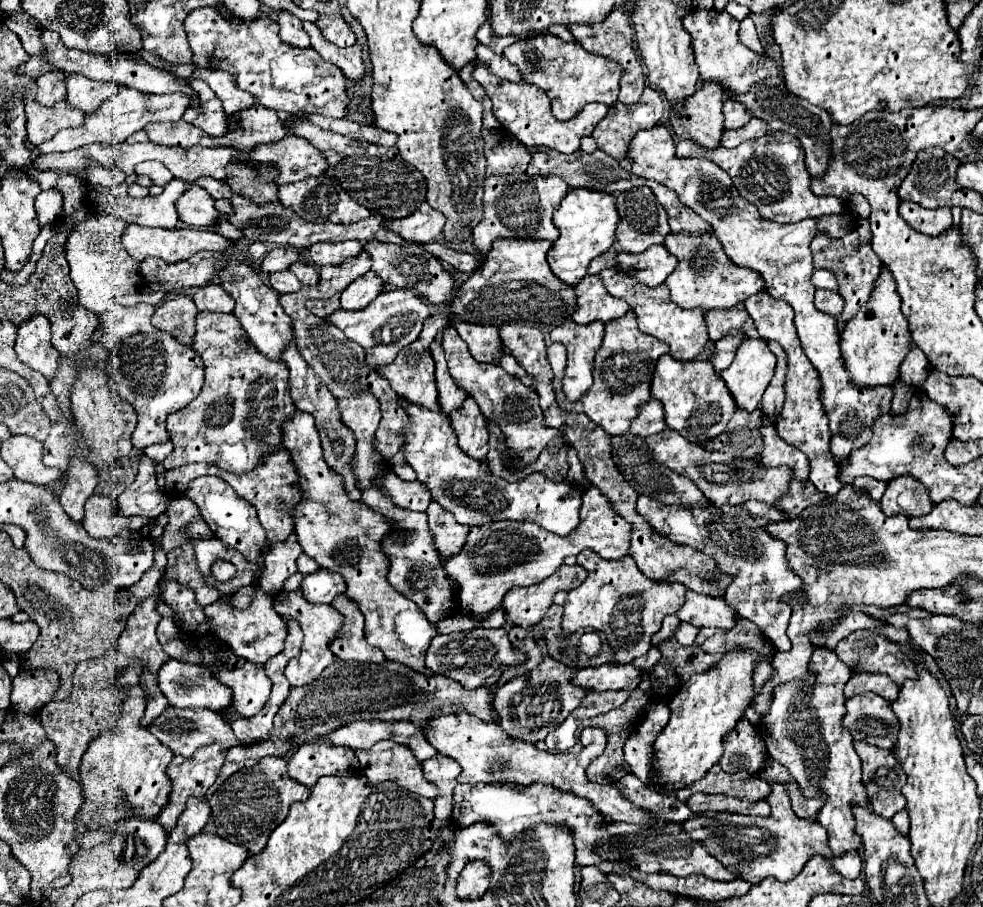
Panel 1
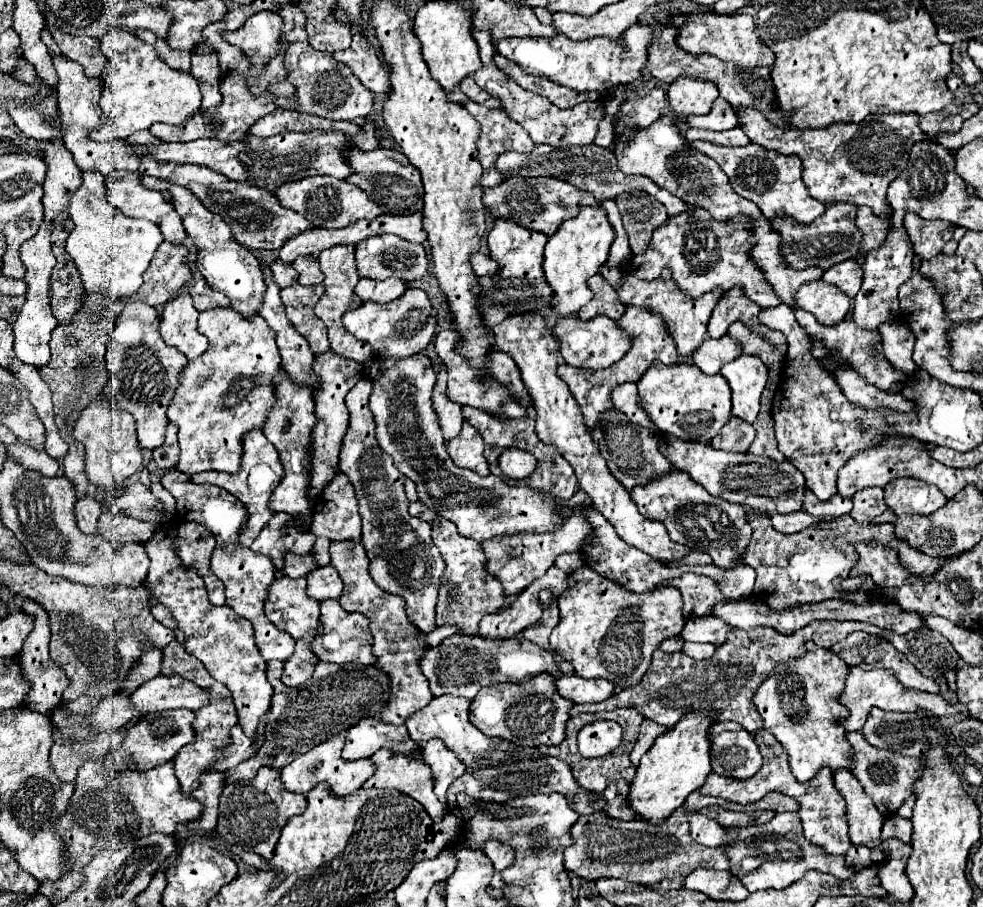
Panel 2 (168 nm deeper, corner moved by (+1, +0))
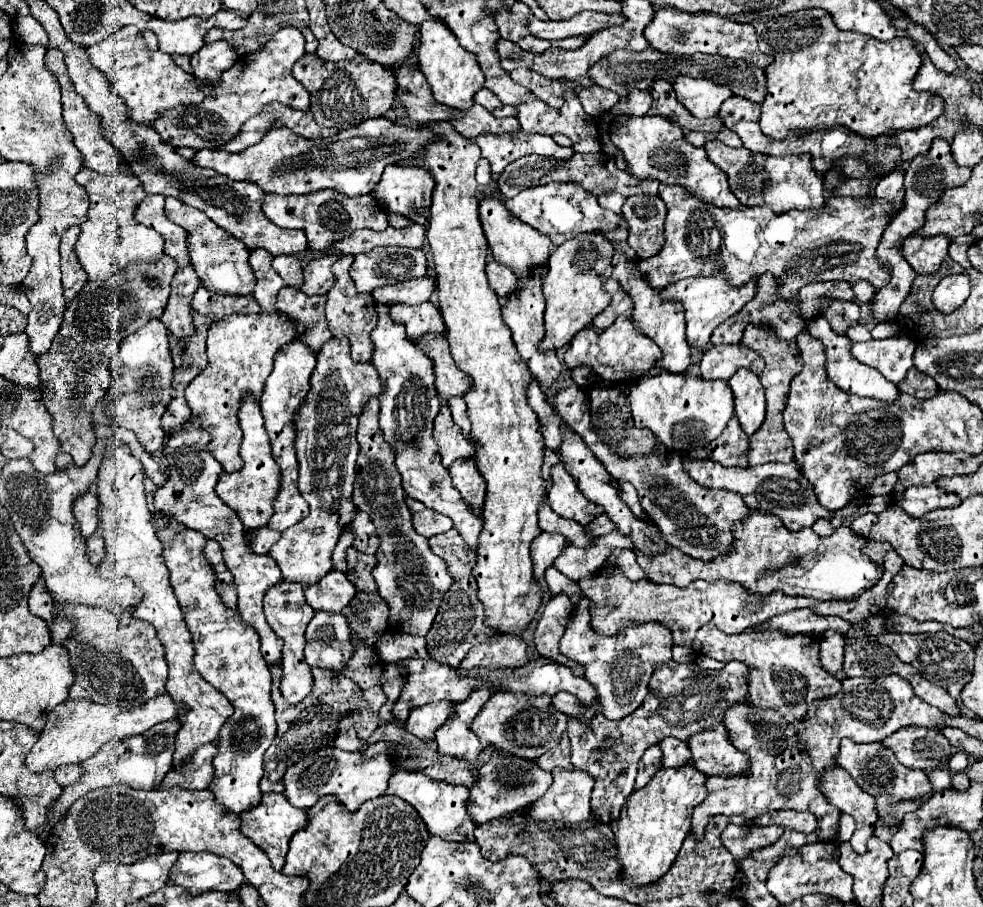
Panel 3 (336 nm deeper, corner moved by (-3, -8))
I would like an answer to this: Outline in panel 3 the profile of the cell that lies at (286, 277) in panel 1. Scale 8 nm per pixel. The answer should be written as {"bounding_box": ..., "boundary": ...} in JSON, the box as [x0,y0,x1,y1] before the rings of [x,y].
{"bounding_box":[273,256,303,288],"boundary":[[[277,256],[273,258],[273,268],[285,280],[285,284],[299,288],[303,284],[303,268],[297,256]]]}

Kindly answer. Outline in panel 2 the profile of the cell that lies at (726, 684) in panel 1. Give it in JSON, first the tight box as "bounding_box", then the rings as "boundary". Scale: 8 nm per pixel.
{"bounding_box":[629,712,713,824],"boundary":[[[693,712],[689,716],[685,716],[677,728],[665,732],[661,738],[655,740],[655,744],[651,746],[651,750],[641,758],[641,764],[637,768],[637,774],[631,782],[631,790],[629,790],[629,808],[645,822],[651,824],[661,824],[663,820],[667,820],[675,808],[679,808],[687,796],[695,790],[699,790],[705,784],[705,778],[711,774],[711,744],[707,738],[707,730],[713,724],[713,714],[709,712]]]}

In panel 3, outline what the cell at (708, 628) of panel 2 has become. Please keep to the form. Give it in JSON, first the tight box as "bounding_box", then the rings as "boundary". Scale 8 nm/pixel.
{"bounding_box":[691,624,841,724],"boundary":[[[705,624],[691,646],[697,654],[705,654],[709,658],[715,658],[719,662],[729,662],[729,660],[739,660],[745,662],[747,666],[751,666],[749,672],[749,698],[751,704],[757,708],[771,708],[775,712],[779,712],[789,724],[797,724],[805,720],[805,712],[809,710],[809,704],[817,698],[829,698],[833,694],[837,694],[841,690],[841,680],[837,676],[833,676],[831,672],[827,672],[821,664],[819,658],[819,642],[813,636],[805,636],[805,634],[793,634],[787,636],[783,632],[743,632],[741,636],[729,636],[725,632],[721,632],[715,624]]]}

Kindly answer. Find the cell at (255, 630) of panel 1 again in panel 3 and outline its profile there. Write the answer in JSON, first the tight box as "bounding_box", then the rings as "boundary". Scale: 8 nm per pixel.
{"bounding_box":[153,422,281,664],"boundary":[[[187,422],[183,430],[177,430],[177,434],[173,432],[171,438],[167,438],[163,452],[165,452],[165,458],[171,462],[171,474],[169,474],[167,482],[161,488],[157,488],[153,494],[155,508],[173,514],[177,522],[185,524],[187,528],[199,530],[207,538],[213,538],[221,544],[225,566],[233,574],[233,584],[235,584],[235,590],[239,596],[237,612],[261,636],[261,654],[263,654],[265,662],[279,664],[281,662],[281,638],[275,636],[275,632],[269,628],[269,624],[265,620],[263,596],[273,584],[281,582],[281,570],[277,568],[277,562],[271,556],[259,556],[253,550],[245,548],[243,524],[241,524],[237,512],[233,512],[233,508],[229,508],[225,502],[221,502],[221,498],[217,498],[217,494],[213,492],[217,478],[219,478],[217,470],[209,468],[209,466],[191,466],[191,462],[217,462],[211,454],[205,452],[205,446],[209,440],[211,440],[209,434],[201,426],[191,424],[191,422]]]}

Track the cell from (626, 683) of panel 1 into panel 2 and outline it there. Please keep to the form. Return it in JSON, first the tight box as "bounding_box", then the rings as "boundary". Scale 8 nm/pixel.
{"bounding_box":[557,674,613,704],"boundary":[[[577,674],[573,676],[561,676],[557,682],[557,692],[571,700],[573,704],[593,704],[593,702],[603,702],[613,694],[613,684],[607,680],[585,680]]]}

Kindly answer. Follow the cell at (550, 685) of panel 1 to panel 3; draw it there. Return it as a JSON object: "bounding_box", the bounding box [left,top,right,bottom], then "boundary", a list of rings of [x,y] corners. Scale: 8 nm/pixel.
{"bounding_box":[471,692,567,760],"boundary":[[[495,692],[481,708],[477,718],[471,724],[471,730],[479,736],[481,742],[493,744],[503,752],[521,756],[525,760],[535,760],[541,754],[555,750],[559,738],[565,732],[567,716],[557,712],[551,704],[551,696],[529,696],[529,694],[507,694]]]}

